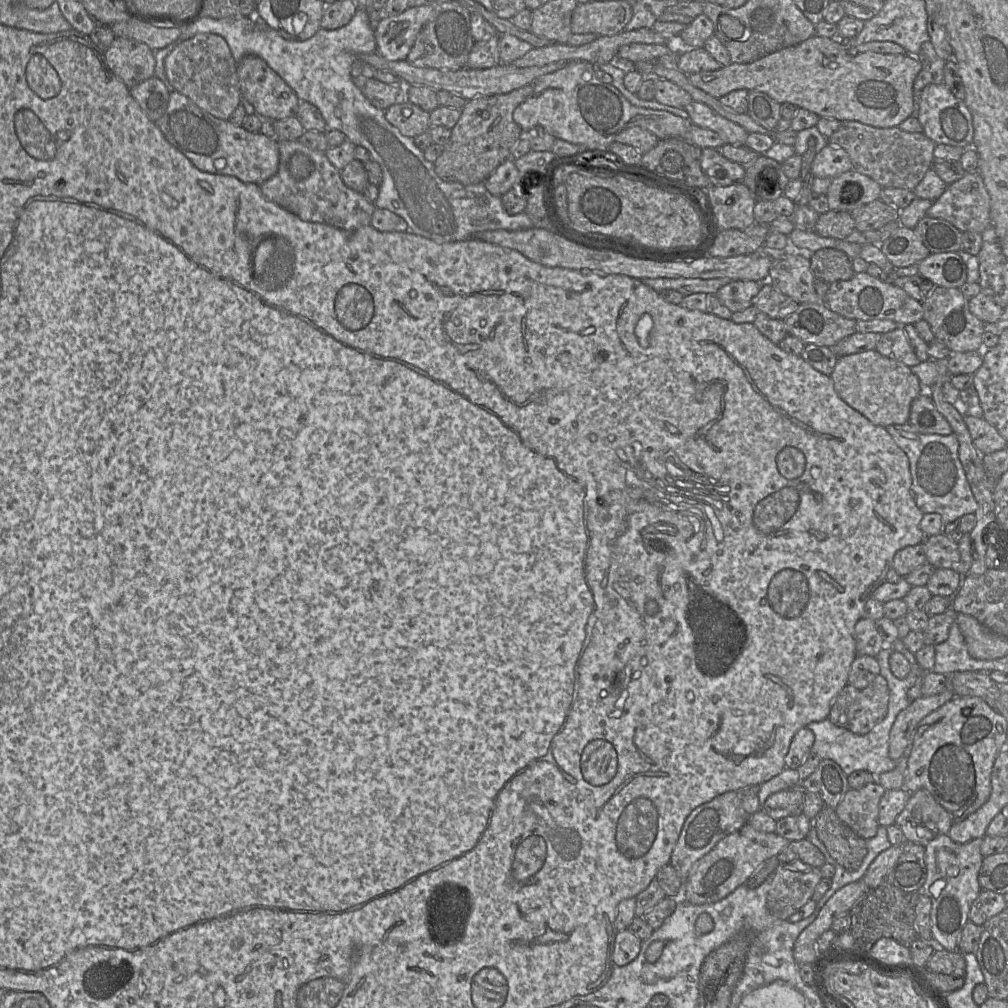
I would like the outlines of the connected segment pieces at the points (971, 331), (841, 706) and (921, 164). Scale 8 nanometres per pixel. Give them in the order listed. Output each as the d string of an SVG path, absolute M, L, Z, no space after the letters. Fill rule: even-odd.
M936 286L932 293L923 299L923 319L930 325L935 340L944 344L952 353L983 351L982 337L985 323L969 310L969 300L958 288Z
M879 674L864 689L847 684L833 701L828 719L838 727L864 735L884 720L888 703L889 687Z
M852 120L840 122L839 128L828 138L828 144L843 148L850 157L853 169L870 177L882 188L913 191L932 167L936 143L923 132L905 132L898 126L878 128Z

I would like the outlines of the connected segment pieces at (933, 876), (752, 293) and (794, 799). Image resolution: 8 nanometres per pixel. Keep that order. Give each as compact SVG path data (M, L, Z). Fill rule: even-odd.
M948 834L936 836L925 846L926 880L918 891L932 901L931 930L934 940L945 950L958 950L958 939L969 920L970 907L979 896L981 887L978 874L984 857L981 854L982 838L967 843L954 842Z
M735 280L721 287L715 295L732 313L740 312L752 305L761 286L762 282Z
M801 783L797 786L771 794L763 804L763 811L778 821L784 817L803 813L805 790Z

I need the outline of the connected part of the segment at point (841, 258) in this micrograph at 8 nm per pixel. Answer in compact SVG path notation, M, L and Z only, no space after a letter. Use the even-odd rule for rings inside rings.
M822 248L810 254L810 268L816 279L828 284L849 280L855 275L852 260L836 248Z

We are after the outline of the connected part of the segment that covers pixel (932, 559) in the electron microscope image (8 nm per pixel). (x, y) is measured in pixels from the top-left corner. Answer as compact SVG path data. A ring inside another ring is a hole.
M946 534L928 536L924 540L926 559L934 568L953 568L960 560L958 544L951 540Z

